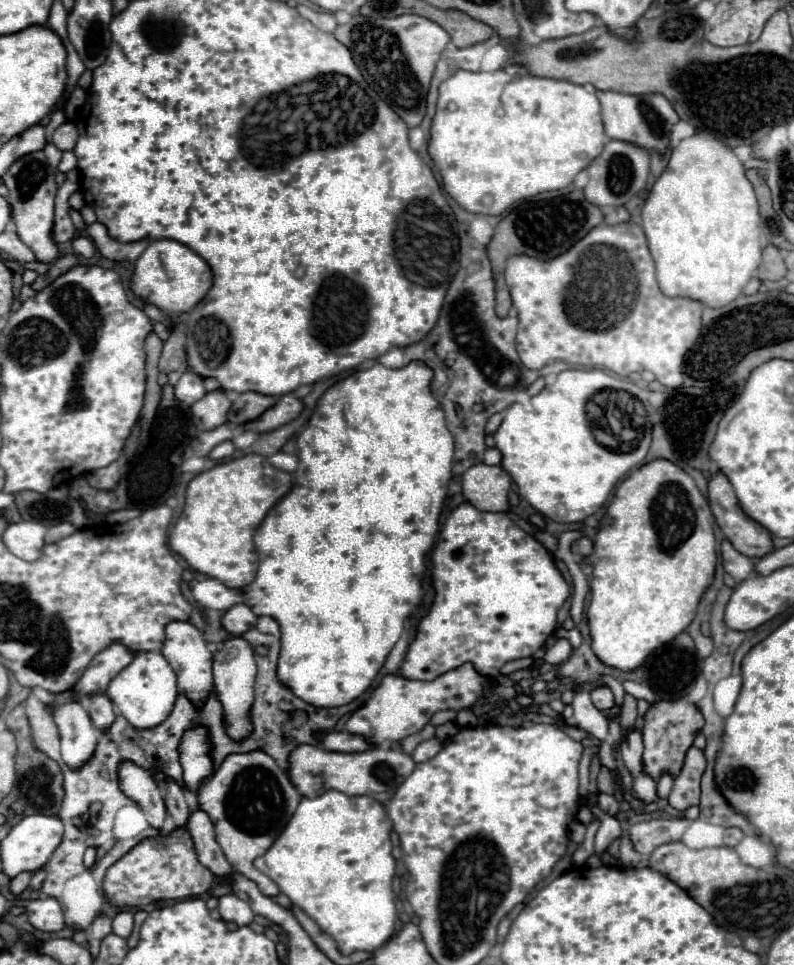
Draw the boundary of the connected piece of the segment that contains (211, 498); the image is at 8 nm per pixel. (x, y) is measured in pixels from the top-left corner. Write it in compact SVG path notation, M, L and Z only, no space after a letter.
M246 454L242 458L232 458L228 462L216 464L214 468L194 476L188 482L186 504L182 516L170 532L170 548L180 554L194 570L208 574L228 588L242 588L252 582L256 574L258 554L254 548L254 532L264 520L266 512L292 488L292 476L288 472L276 470L264 456Z

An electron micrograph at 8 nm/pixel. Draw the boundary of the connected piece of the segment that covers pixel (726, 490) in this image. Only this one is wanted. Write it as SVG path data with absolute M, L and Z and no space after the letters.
M716 472L708 478L708 500L710 500L710 510L718 522L718 526L722 528L722 532L726 534L726 538L732 542L732 546L750 556L750 558L762 558L764 554L768 554L772 550L772 540L768 530L764 530L764 526L760 526L756 520L748 518L742 510L740 504L736 500L736 494L732 490L732 484L728 482L728 478L722 472Z

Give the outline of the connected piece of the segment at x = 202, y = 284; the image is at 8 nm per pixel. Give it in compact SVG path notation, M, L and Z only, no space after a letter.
M154 240L134 262L130 290L142 302L160 308L170 316L180 316L190 312L210 290L212 270L210 266L188 246L176 240Z

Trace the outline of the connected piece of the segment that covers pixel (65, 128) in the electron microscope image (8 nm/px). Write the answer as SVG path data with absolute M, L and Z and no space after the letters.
M66 122L62 124L60 128L56 128L54 136L52 136L52 142L56 144L56 148L60 150L72 150L74 144L76 144L76 138L78 138L78 132L76 132L76 126L72 122Z

